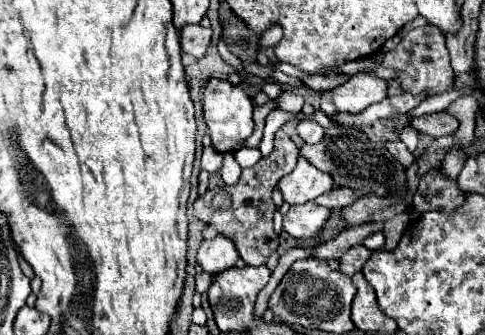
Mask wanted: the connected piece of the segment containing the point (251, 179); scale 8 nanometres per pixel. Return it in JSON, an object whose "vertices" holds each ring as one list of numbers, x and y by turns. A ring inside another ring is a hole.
{"vertices":[[282,129,276,131,272,153,268,157,262,157,254,167,242,169,242,175,240,175,236,185,224,187,232,197,230,209,228,211,216,211,212,207,214,191,208,191,204,197,198,197,194,201,194,215,204,223,214,225,218,233,232,239,244,263,248,263,248,265,266,263,268,255,278,249,278,237,272,229,272,217,276,211,276,205,272,203,272,191,274,191,274,185,296,167,296,161,298,161,298,147,286,135,286,131,282,131]]}

